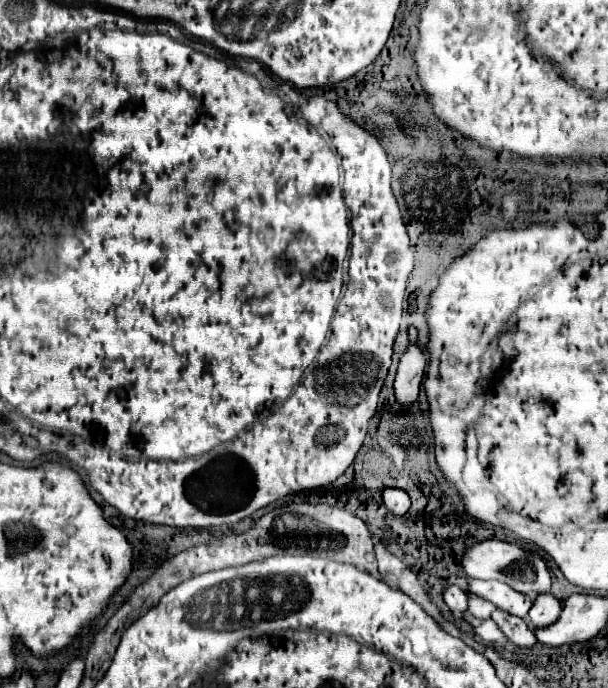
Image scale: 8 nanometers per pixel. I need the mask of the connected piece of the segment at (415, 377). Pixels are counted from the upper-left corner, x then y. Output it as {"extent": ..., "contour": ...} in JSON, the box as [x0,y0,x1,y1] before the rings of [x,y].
{"extent":[394,328,426,404],"contour":[[[410,328],[410,344],[400,360],[398,374],[394,380],[396,398],[400,404],[410,404],[416,400],[426,372],[426,354],[418,344],[418,330]]]}

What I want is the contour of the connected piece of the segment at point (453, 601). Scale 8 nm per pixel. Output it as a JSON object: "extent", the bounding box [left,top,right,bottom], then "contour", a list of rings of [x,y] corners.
{"extent":[444,586,468,612],"contour":[[[450,586],[444,590],[444,602],[450,606],[452,612],[466,612],[466,604],[468,604],[468,596],[464,590],[460,590],[458,586]]]}

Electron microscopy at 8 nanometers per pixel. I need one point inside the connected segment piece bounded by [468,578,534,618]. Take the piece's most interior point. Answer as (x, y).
(516, 603)

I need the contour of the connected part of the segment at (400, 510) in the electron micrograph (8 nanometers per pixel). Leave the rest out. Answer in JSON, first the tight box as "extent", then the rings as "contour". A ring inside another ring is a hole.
{"extent":[382,488,410,514],"contour":[[[386,488],[382,492],[382,498],[386,508],[394,514],[406,514],[410,508],[410,496],[400,488]]]}

